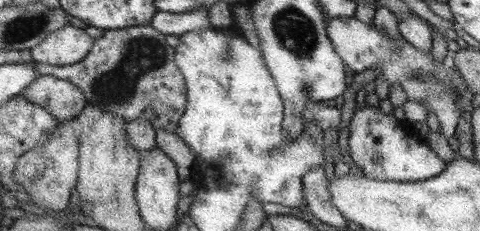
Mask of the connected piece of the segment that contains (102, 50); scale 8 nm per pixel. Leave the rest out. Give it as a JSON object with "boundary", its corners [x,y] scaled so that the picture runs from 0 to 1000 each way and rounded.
{"boundary":[[[313,108],[219,130],[179,247],[158,277],[106,286],[69,273],[79,325],[104,320],[163,372],[181,450],[213,468],[267,528],[296,511],[325,558],[367,576],[371,524],[388,472],[388,346],[363,255],[363,203],[346,182],[346,152]]]}

